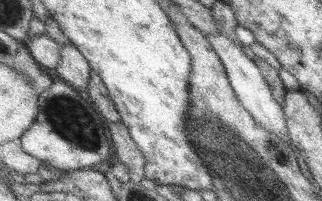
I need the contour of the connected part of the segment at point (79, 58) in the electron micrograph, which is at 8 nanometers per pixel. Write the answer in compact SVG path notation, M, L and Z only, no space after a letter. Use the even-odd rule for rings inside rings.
M64 44L62 61L56 68L58 78L71 83L79 91L89 90L89 83L94 69L90 60L74 44Z

